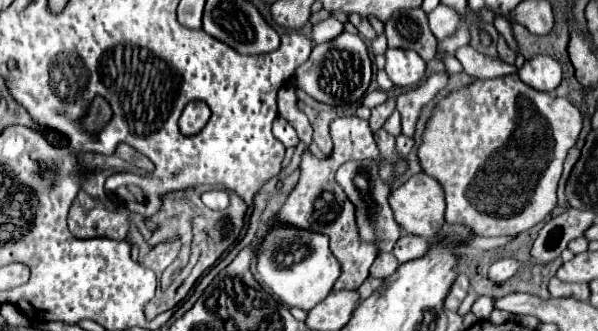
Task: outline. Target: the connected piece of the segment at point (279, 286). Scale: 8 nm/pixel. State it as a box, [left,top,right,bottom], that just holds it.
[256,223,340,311]

